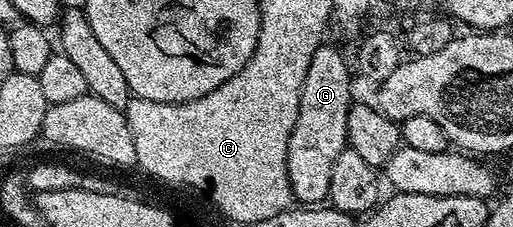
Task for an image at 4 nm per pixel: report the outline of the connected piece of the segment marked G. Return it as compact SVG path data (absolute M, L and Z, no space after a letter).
M322 42L319 50L315 50L315 58L311 58L311 66L307 66L307 78L303 78L299 114L287 148L289 185L298 205L317 206L328 201L331 169L349 138L347 114L355 103L352 79L350 61L348 64L344 54L332 48L329 42Z

